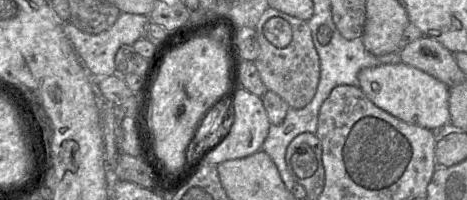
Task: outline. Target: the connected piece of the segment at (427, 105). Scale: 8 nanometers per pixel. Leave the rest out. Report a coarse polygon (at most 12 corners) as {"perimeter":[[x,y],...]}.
{"perimeter":[[403,62],[363,68],[357,85],[377,107],[439,131],[449,87]]}

